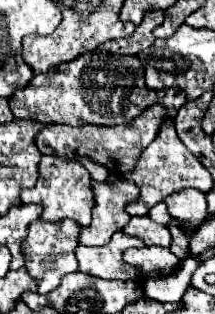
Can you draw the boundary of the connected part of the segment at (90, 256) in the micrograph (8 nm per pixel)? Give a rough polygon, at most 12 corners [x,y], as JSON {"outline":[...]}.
{"outline":[[117,231],[107,245],[77,247],[79,271],[121,281],[131,277],[123,253],[143,241]]}

